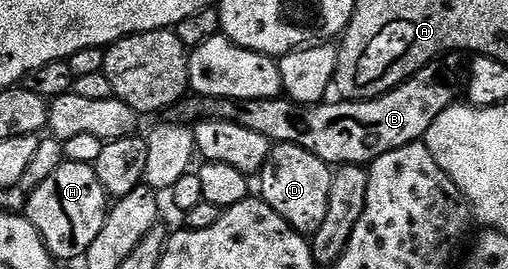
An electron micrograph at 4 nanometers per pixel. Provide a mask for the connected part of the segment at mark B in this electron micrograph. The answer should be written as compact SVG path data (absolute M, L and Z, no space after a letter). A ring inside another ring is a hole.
M456 53L432 59L421 71L376 99L305 105L293 103L287 97L262 97L258 101L185 97L163 112L162 119L179 127L195 125L203 119L221 119L242 125L242 129L251 129L253 133L262 133L269 144L298 145L329 165L371 165L382 153L394 153L402 145L421 142L430 125L454 106L456 94L459 91L461 94L466 79L466 63L460 59L463 58Z

